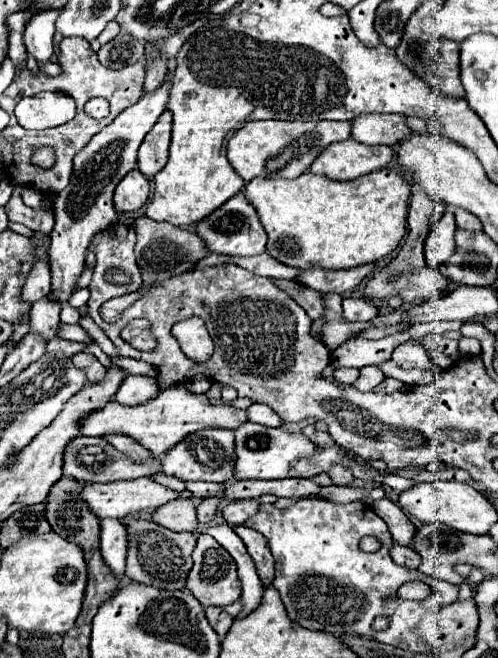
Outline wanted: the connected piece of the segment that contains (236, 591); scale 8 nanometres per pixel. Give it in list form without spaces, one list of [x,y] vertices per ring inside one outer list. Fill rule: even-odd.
[[[207,533],[199,535],[197,547],[193,551],[193,569],[189,571],[187,589],[195,595],[195,599],[201,605],[217,605],[217,607],[231,605],[241,595],[241,581],[237,577],[237,565],[233,563],[233,557]]]

